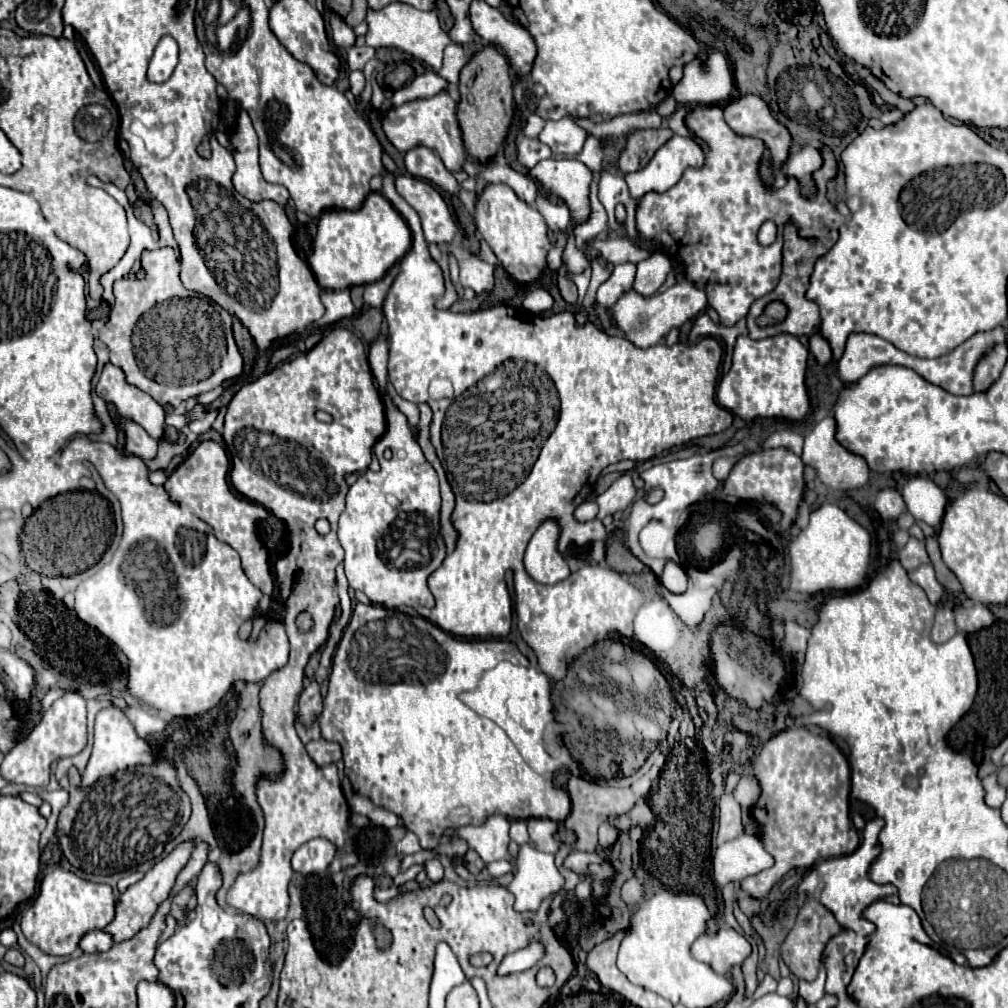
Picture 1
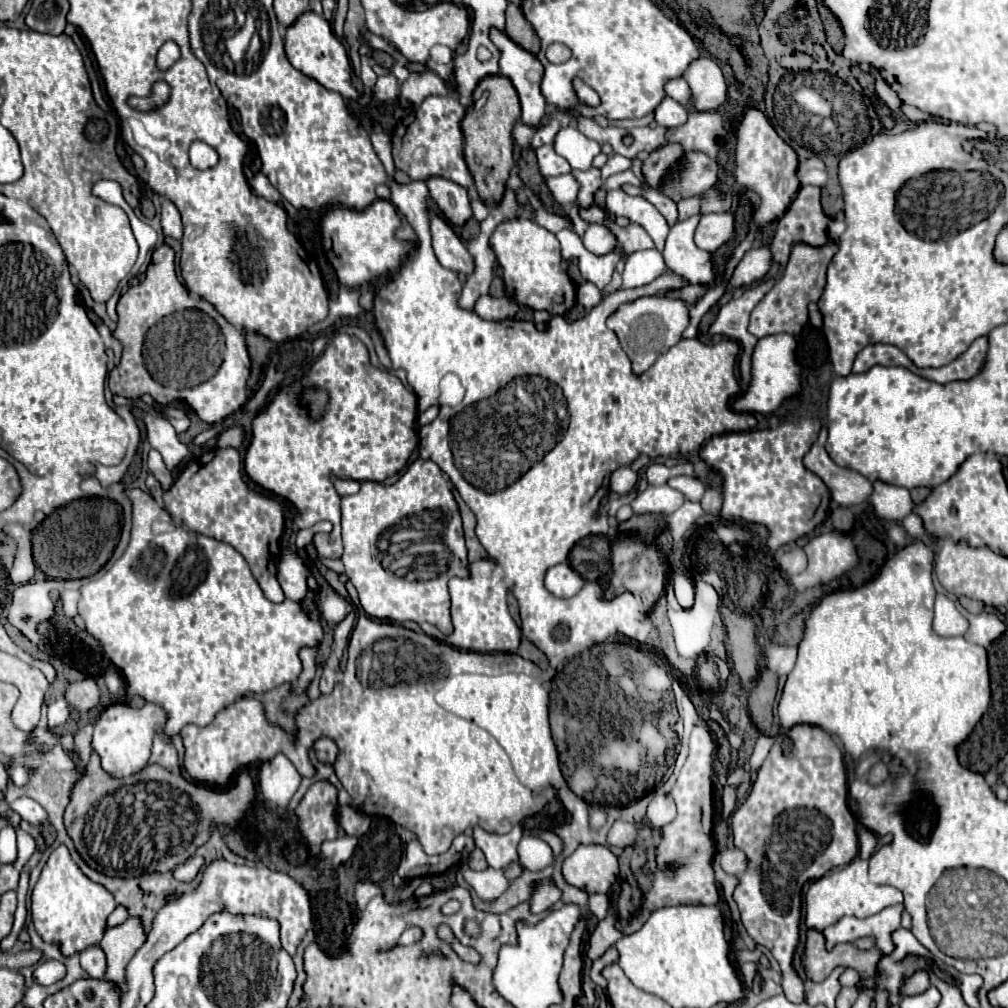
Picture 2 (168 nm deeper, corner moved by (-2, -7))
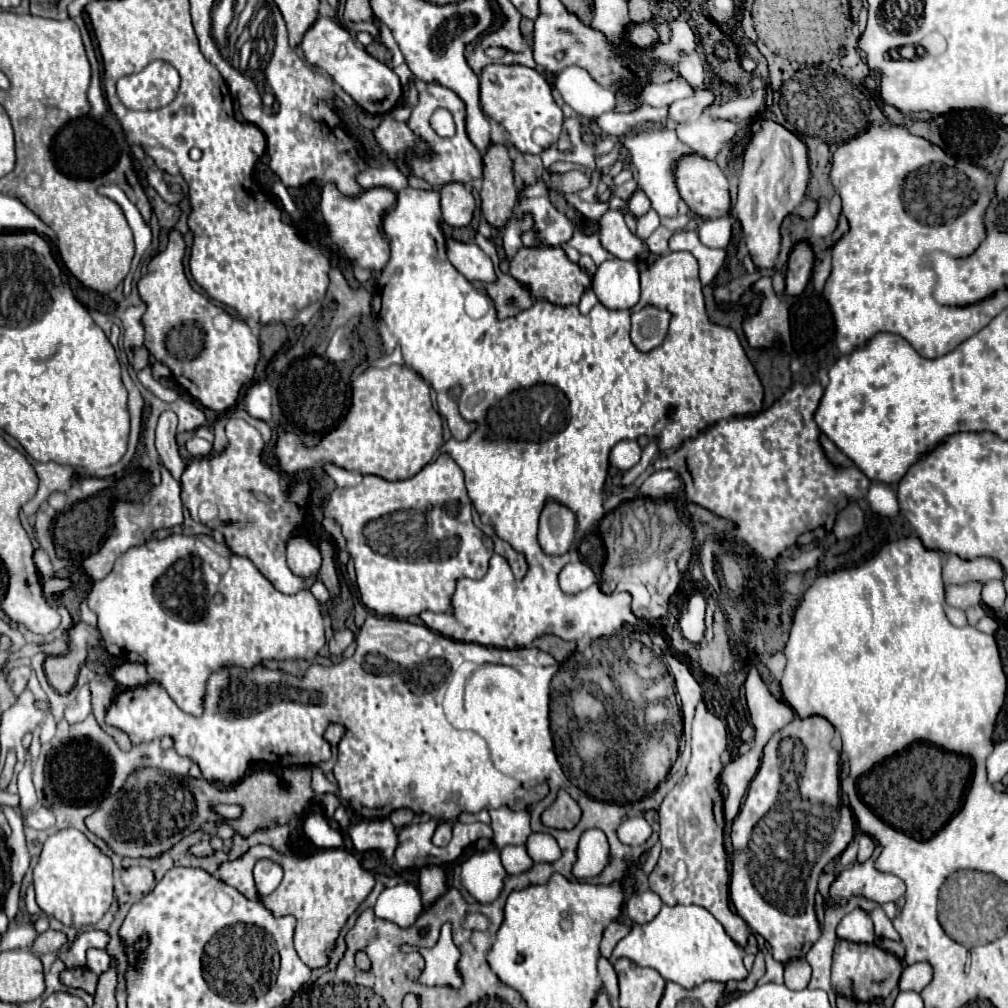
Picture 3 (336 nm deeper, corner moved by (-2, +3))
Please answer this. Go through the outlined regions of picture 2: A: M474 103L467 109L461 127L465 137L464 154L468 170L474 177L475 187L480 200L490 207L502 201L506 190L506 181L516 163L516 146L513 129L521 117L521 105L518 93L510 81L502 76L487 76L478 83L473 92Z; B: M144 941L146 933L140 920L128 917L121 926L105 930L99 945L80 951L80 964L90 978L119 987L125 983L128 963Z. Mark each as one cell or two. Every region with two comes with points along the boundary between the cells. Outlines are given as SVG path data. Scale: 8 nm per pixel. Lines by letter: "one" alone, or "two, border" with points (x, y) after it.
A: one
B: two, border (99, 945), (106, 961), (106, 969), (101, 979)

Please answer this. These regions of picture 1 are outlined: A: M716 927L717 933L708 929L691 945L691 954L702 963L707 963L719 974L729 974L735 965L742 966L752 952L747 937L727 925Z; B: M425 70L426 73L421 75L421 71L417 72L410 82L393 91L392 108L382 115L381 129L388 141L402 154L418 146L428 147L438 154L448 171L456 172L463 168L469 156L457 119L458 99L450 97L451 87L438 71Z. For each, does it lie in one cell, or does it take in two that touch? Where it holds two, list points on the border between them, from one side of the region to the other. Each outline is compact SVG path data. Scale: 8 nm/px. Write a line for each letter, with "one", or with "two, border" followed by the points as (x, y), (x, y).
A: one
B: two, border (449, 92), (441, 91), (426, 98), (416, 98), (392, 106)

